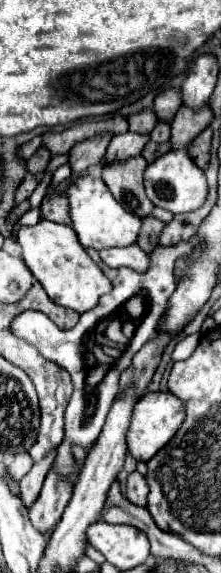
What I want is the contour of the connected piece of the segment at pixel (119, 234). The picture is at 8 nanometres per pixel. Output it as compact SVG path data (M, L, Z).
M83 174L83 176L77 176L75 180L71 180L71 184L59 192L63 192L69 200L69 218L77 232L79 242L85 248L103 250L103 248L115 248L115 246L129 246L129 244L137 242L141 220L135 218L131 212L123 210L123 206L119 206L119 202L115 202L115 198L111 196L111 192L107 190L107 186L101 178Z

